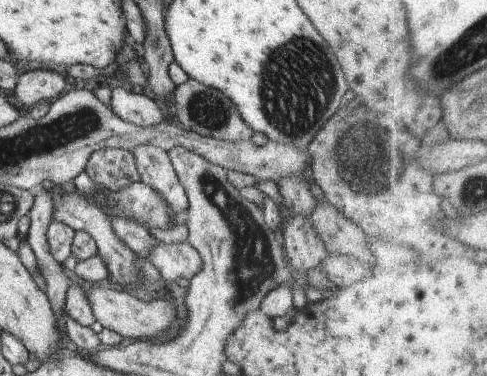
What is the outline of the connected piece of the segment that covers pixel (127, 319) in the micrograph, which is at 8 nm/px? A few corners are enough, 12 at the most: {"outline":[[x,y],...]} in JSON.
{"outline":[[93,284],[94,320],[123,338],[155,340],[176,308],[164,296],[144,301]]}

